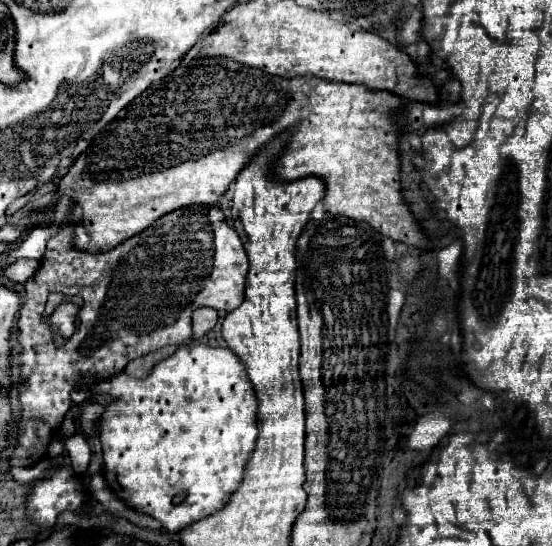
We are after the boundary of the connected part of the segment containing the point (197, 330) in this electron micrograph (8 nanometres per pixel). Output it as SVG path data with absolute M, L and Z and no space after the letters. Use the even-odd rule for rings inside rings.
M201 307L193 313L193 341L205 337L217 323L217 311L209 307Z

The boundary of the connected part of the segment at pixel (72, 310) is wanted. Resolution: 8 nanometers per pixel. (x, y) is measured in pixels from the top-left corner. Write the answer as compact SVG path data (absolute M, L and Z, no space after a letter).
M63 303L59 305L53 315L51 315L51 327L59 335L73 335L75 331L75 315L77 315L77 305L73 303Z

